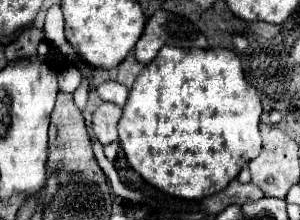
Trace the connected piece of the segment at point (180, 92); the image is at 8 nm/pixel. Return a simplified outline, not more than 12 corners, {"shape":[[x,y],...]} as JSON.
{"shape":[[164,45],[118,125],[132,169],[204,199],[258,157],[232,49]]}

